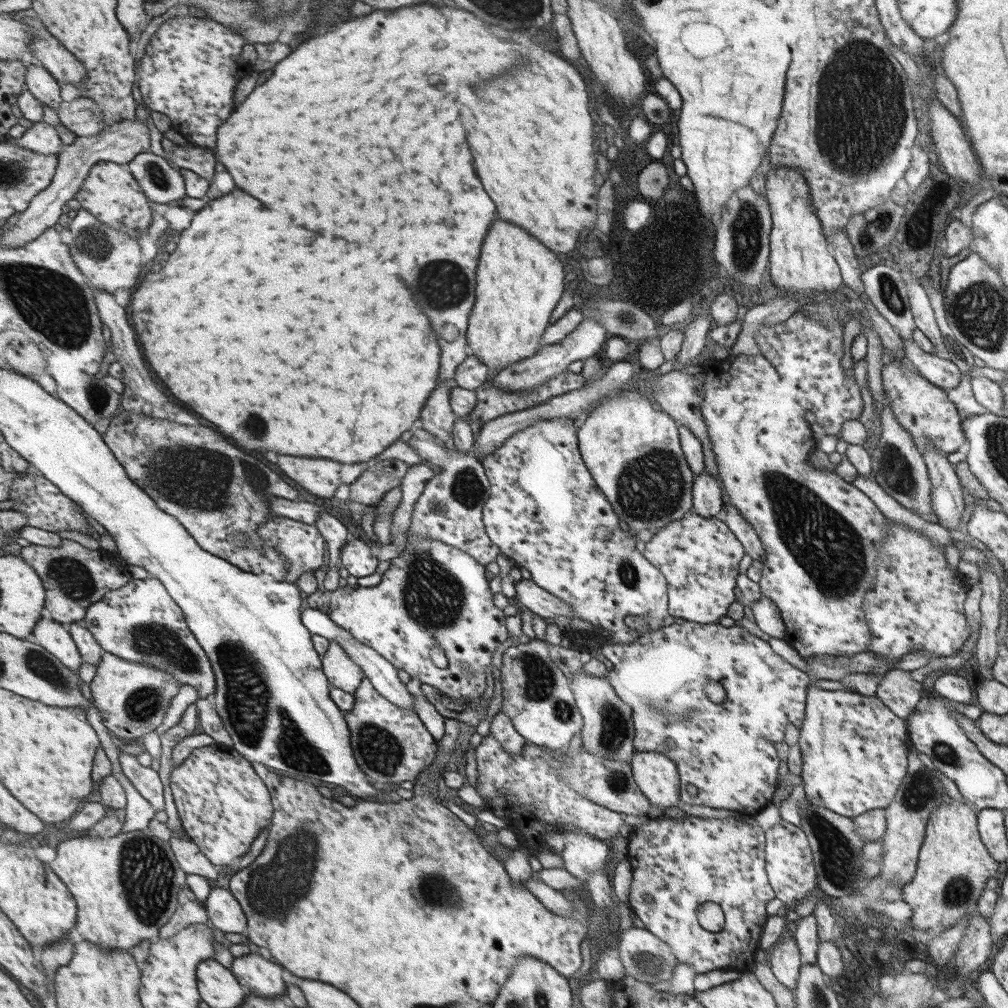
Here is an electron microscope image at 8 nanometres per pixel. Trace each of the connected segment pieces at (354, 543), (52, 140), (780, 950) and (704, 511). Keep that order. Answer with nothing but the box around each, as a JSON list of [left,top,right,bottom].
[[343,537,378,578],[15,120,65,156],[766,929,802,991],[693,469,723,518]]

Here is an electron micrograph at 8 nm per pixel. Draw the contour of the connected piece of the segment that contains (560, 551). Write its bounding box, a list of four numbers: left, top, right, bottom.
[482,416,670,652]

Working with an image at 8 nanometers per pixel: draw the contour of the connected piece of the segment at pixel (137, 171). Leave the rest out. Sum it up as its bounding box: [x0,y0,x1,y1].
[128,152,188,205]

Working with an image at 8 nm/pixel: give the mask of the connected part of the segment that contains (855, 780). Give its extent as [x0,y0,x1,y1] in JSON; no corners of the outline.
[799,686,910,818]

